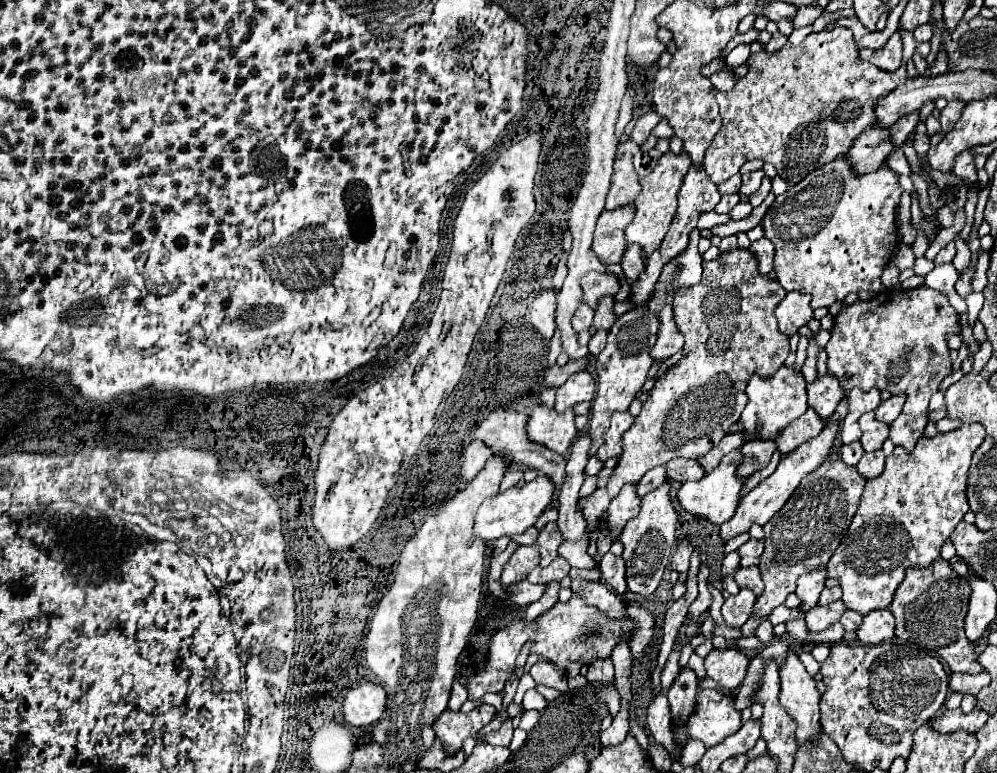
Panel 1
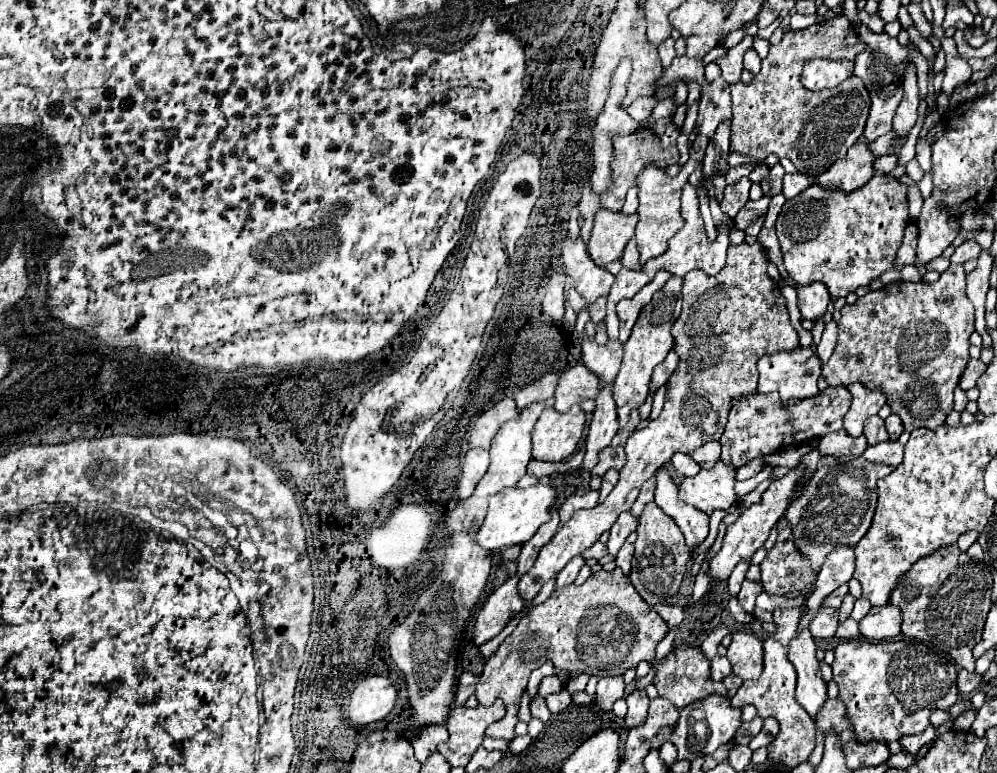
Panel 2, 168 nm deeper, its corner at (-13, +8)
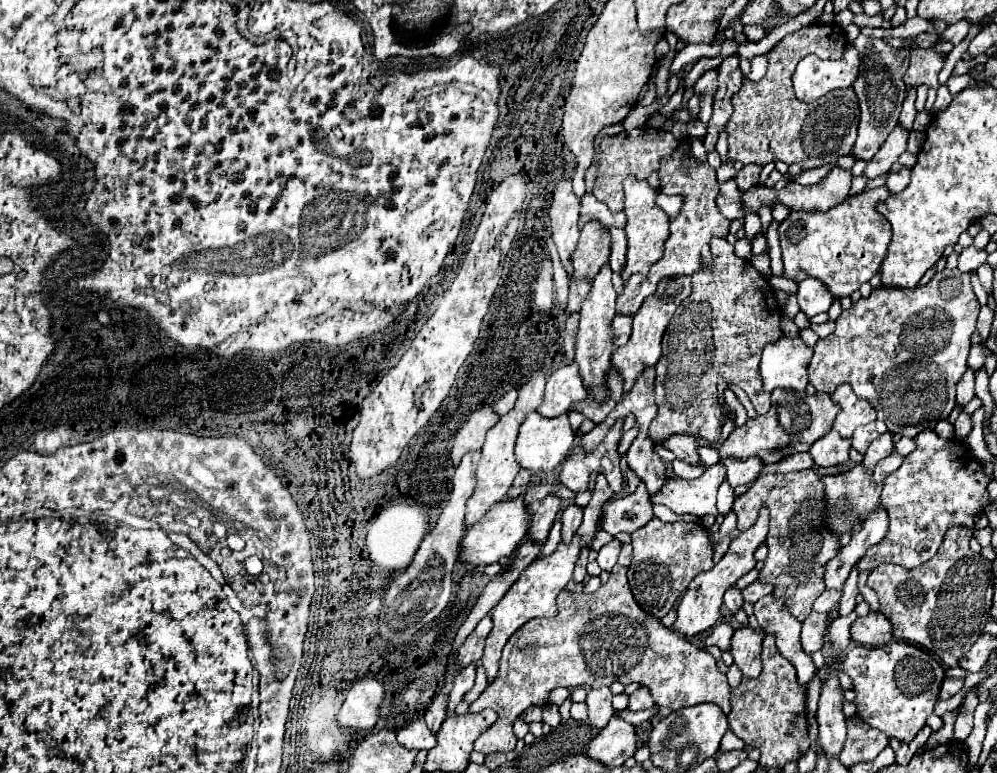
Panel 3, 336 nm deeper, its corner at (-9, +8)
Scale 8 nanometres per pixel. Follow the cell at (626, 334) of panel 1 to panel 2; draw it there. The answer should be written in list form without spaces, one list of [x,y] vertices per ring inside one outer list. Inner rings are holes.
[[[670,278],[664,284],[664,288],[652,296],[652,302],[642,308],[642,312],[636,320],[636,326],[632,330],[632,336],[624,344],[624,360],[622,360],[620,372],[614,382],[614,400],[618,406],[620,428],[626,426],[626,422],[630,418],[630,410],[644,404],[644,400],[648,396],[648,384],[650,384],[654,366],[664,362],[664,358],[668,356],[668,352],[674,346],[674,338],[672,338],[670,330],[672,330],[672,322],[680,316],[680,306],[682,306],[680,294],[682,294],[682,278]]]

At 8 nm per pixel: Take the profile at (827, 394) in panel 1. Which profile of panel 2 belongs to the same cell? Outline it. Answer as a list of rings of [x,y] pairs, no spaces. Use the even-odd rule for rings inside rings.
[[[844,386],[826,388],[814,398],[792,400],[788,406],[782,404],[778,394],[752,394],[752,398],[732,400],[728,426],[720,438],[722,462],[740,468],[758,456],[772,454],[786,446],[800,446],[810,438],[822,438],[824,434],[842,428],[842,418],[848,412],[848,406],[850,392]]]

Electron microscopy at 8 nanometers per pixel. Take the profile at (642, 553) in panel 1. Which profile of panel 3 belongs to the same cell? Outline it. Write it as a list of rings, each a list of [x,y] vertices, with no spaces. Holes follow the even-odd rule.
[[[652,518],[646,526],[632,532],[632,564],[628,566],[628,582],[630,590],[640,604],[640,608],[658,620],[668,614],[678,596],[688,588],[690,578],[696,572],[710,570],[712,562],[712,546],[704,536],[702,526],[692,522],[662,522],[660,518]],[[658,540],[658,546],[656,546]]]

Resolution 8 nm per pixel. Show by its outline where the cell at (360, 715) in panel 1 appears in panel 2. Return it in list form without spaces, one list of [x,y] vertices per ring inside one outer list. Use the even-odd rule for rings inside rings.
[[[384,676],[364,678],[350,696],[348,718],[358,726],[384,720],[396,702],[396,688]]]

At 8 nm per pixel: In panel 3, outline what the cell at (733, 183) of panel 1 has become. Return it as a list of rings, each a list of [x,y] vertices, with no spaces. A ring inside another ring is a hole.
[[[732,160],[724,162],[724,164],[716,170],[716,174],[718,174],[718,182],[720,182],[720,184],[728,182],[730,178],[734,178],[734,176],[736,176],[736,172],[738,172],[740,168],[742,168],[742,164],[740,164],[740,162],[732,162]]]

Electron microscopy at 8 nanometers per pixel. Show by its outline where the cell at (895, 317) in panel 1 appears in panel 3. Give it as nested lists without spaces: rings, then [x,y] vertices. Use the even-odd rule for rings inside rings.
[[[942,270],[932,276],[924,288],[874,288],[868,298],[860,298],[836,320],[836,330],[818,340],[814,358],[808,366],[810,382],[818,392],[832,394],[836,386],[850,382],[860,398],[872,402],[890,432],[914,438],[920,430],[934,428],[938,420],[948,418],[956,406],[956,382],[968,368],[970,336],[976,330],[980,304],[972,292],[970,278],[960,270]]]

